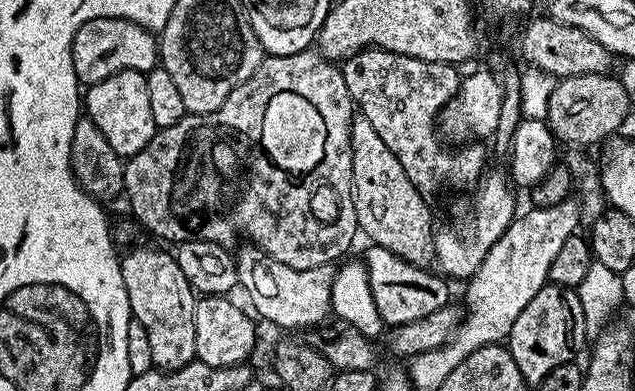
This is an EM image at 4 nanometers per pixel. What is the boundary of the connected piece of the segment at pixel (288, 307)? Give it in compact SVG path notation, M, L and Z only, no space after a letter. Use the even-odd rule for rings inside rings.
M253 244L239 245L236 250L238 263L238 286L246 289L250 302L254 305L253 313L259 319L271 322L274 326L283 326L283 331L298 332L305 326L318 326L331 313L330 297L335 267L331 264L320 264L316 268L301 270L288 268L272 256Z

